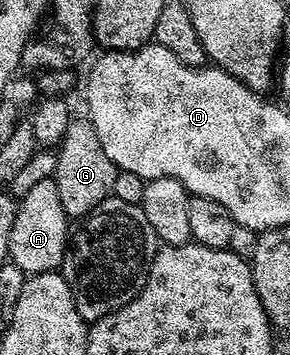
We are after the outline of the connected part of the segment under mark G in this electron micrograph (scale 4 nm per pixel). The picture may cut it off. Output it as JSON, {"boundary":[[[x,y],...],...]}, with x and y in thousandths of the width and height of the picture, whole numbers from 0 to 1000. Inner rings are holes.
{"boundary":[[[300,335],[241,338],[231,380],[217,380],[210,406],[190,423],[197,468],[179,493],[190,527],[203,527],[203,561],[217,572],[217,594],[245,617],[290,617],[376,555],[390,552],[397,504],[410,485],[397,459],[369,448],[355,425],[355,403],[341,403],[341,380],[328,380],[328,358]]]}

